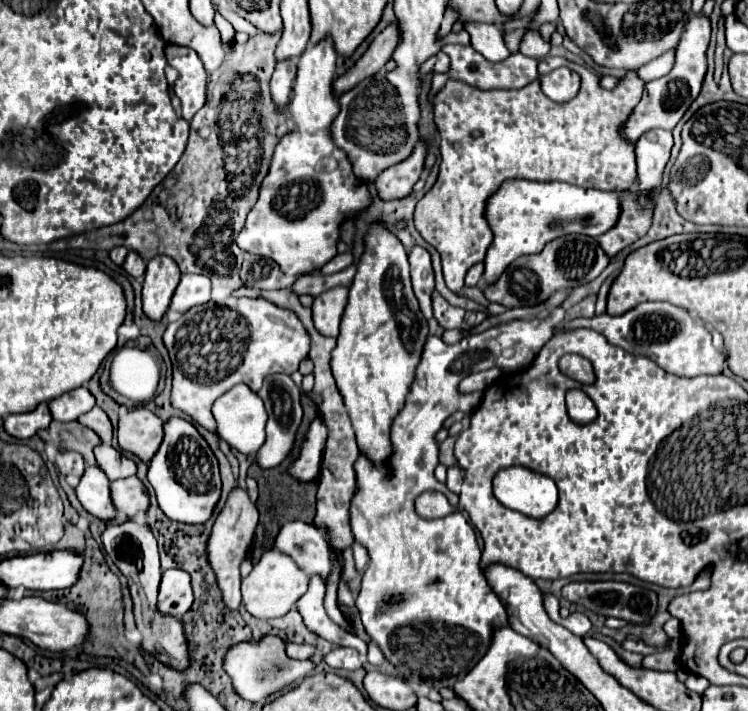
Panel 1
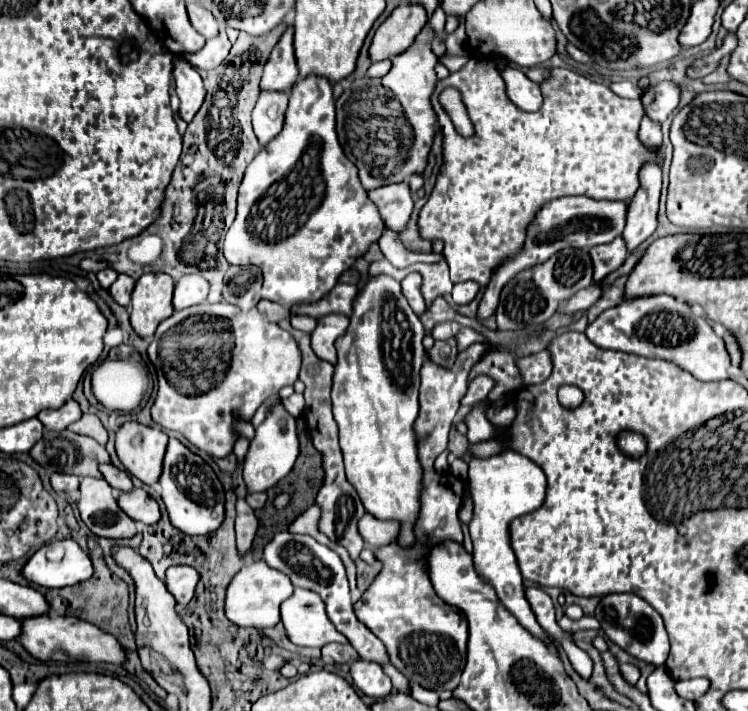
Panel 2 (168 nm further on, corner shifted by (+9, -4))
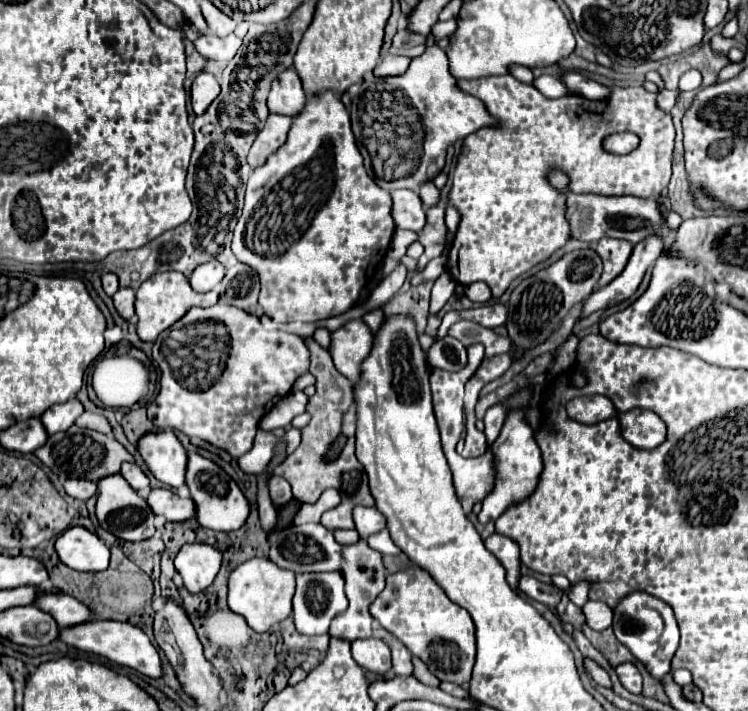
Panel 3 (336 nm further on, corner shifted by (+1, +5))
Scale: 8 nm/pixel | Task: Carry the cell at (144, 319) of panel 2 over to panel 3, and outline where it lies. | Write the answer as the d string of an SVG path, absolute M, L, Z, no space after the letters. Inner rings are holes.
M177 271L156 272L147 278L139 290L137 290L137 300L135 300L135 312L139 316L139 322L137 322L137 334L141 340L145 342L155 342L155 338L167 328L171 326L173 322L177 322L177 318L181 318L187 308L191 306L201 306L201 308L207 308L207 306L213 306L217 302L219 294L215 290L207 292L207 294L197 294L189 282L187 277L183 274L179 274Z

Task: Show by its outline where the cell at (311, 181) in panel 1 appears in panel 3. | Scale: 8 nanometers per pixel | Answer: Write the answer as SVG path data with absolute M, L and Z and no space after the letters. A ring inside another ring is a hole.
M325 90L319 94L313 94L307 98L305 108L293 118L291 130L289 130L289 138L287 142L275 150L275 154L271 154L263 166L255 168L247 180L247 190L245 190L245 204L243 204L243 214L233 230L233 242L231 242L231 250L233 254L249 264L251 268L259 270L259 278L261 278L261 294L259 294L259 304L263 306L265 314L271 316L277 322L315 322L333 314L341 314L345 310L349 310L357 298L361 288L367 284L367 270L371 270L373 266L377 268L381 264L381 260L387 256L389 244L391 244L391 236L395 232L395 224L391 218L391 196L389 192L385 192L383 188L379 188L365 172L363 166L363 158L355 146L355 138L351 132L351 122L349 122L349 112L343 106L341 98L333 92L333 90Z

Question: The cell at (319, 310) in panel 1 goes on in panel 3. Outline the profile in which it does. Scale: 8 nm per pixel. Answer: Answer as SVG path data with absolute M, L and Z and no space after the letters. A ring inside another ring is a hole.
M349 320L331 332L329 354L337 370L351 382L357 382L359 378L359 362L369 354L371 340L373 334L363 320Z

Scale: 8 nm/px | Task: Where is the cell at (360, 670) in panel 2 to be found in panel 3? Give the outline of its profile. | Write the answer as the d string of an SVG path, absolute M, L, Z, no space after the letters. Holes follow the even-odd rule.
M367 638L351 644L355 662L375 674L387 674L391 670L391 652L389 646L379 638Z

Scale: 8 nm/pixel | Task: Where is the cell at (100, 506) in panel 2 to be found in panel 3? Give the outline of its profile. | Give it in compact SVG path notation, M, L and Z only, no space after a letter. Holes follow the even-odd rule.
M111 474L111 476L105 476L97 482L95 514L97 514L101 528L109 530L111 534L115 534L121 540L139 542L139 540L147 540L155 534L151 508L147 506L147 502L141 496L135 494L135 490L131 490L131 486L127 484L127 480L121 474Z

